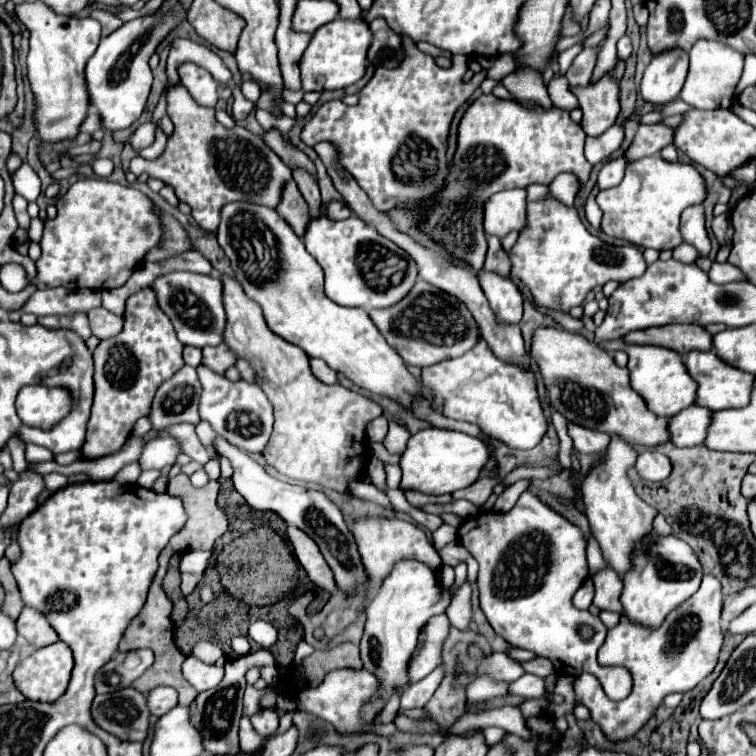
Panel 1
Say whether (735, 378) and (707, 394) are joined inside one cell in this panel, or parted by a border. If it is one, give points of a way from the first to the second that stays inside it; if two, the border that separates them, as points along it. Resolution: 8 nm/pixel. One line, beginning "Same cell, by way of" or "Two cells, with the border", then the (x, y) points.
Same cell, by way of (722, 387)

